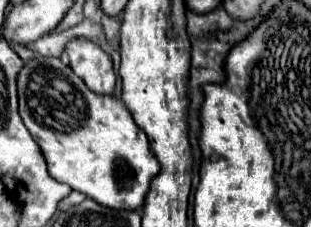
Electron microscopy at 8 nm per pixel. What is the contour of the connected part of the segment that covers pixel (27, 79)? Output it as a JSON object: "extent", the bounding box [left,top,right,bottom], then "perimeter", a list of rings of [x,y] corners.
{"extent":[17,57,159,211],"perimeter":[[[35,57],[25,63],[17,77],[19,89],[19,115],[39,143],[49,173],[67,183],[71,189],[85,193],[89,199],[119,211],[141,211],[145,197],[149,193],[153,177],[159,173],[159,161],[149,147],[145,133],[135,125],[131,113],[125,109],[123,101],[113,95],[97,95],[87,89],[87,85],[67,67],[61,59],[55,57]]]}

